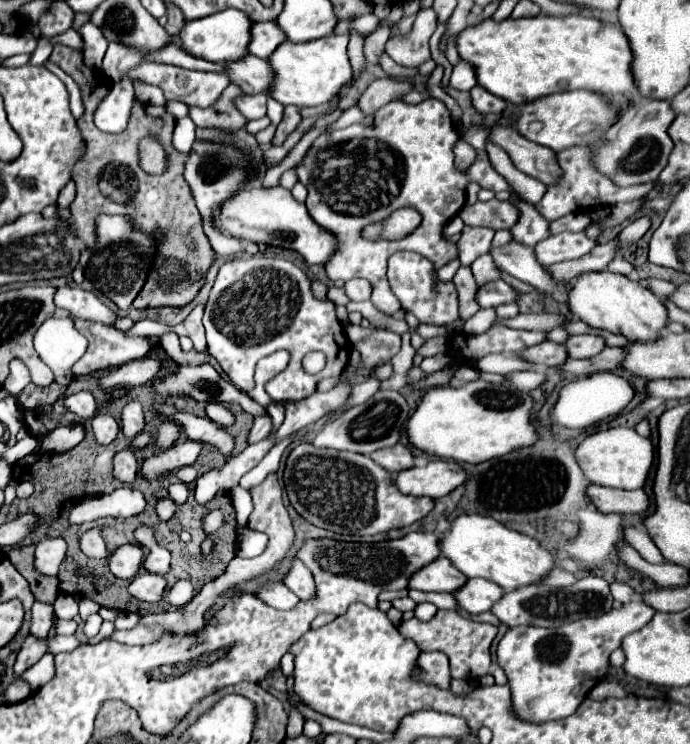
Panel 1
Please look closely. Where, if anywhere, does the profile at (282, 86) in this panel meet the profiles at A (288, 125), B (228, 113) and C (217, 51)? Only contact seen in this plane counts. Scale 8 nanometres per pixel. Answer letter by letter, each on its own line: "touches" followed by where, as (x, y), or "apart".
A: touches (293, 105)
B: apart
C: apart

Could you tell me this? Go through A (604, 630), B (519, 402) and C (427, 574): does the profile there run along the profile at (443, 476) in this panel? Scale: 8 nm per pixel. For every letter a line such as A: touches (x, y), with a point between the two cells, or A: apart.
A: apart
B: touches (446, 459)
C: apart

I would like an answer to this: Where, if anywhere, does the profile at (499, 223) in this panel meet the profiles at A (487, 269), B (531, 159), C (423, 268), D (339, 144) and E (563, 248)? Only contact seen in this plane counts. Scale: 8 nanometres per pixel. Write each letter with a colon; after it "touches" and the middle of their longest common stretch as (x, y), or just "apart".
A: apart
B: apart
C: apart
D: touches (462, 207)
E: apart

